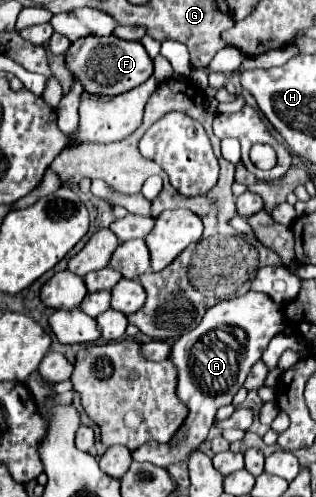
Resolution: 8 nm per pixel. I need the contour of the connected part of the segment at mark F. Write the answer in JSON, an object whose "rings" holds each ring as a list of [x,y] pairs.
{"rings":[[[116,35],[82,37],[68,47],[68,51],[64,53],[64,59],[66,59],[68,71],[80,81],[84,91],[92,95],[114,97],[114,95],[126,93],[138,87],[140,83],[144,83],[154,71],[154,63],[140,41],[124,41],[124,39],[118,39]]]}

